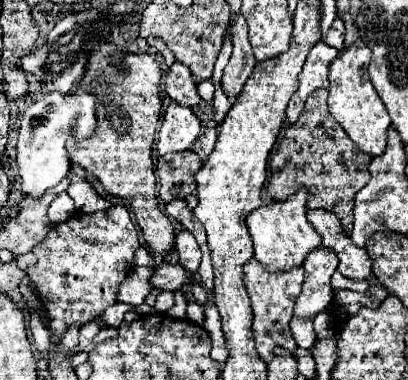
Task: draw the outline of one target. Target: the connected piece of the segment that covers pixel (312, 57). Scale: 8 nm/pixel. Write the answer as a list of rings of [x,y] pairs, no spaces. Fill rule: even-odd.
[[[319,41],[307,55],[303,71],[299,75],[299,89],[293,93],[287,107],[287,121],[295,123],[303,111],[305,99],[319,87],[329,89],[329,63],[337,57],[337,49]]]

